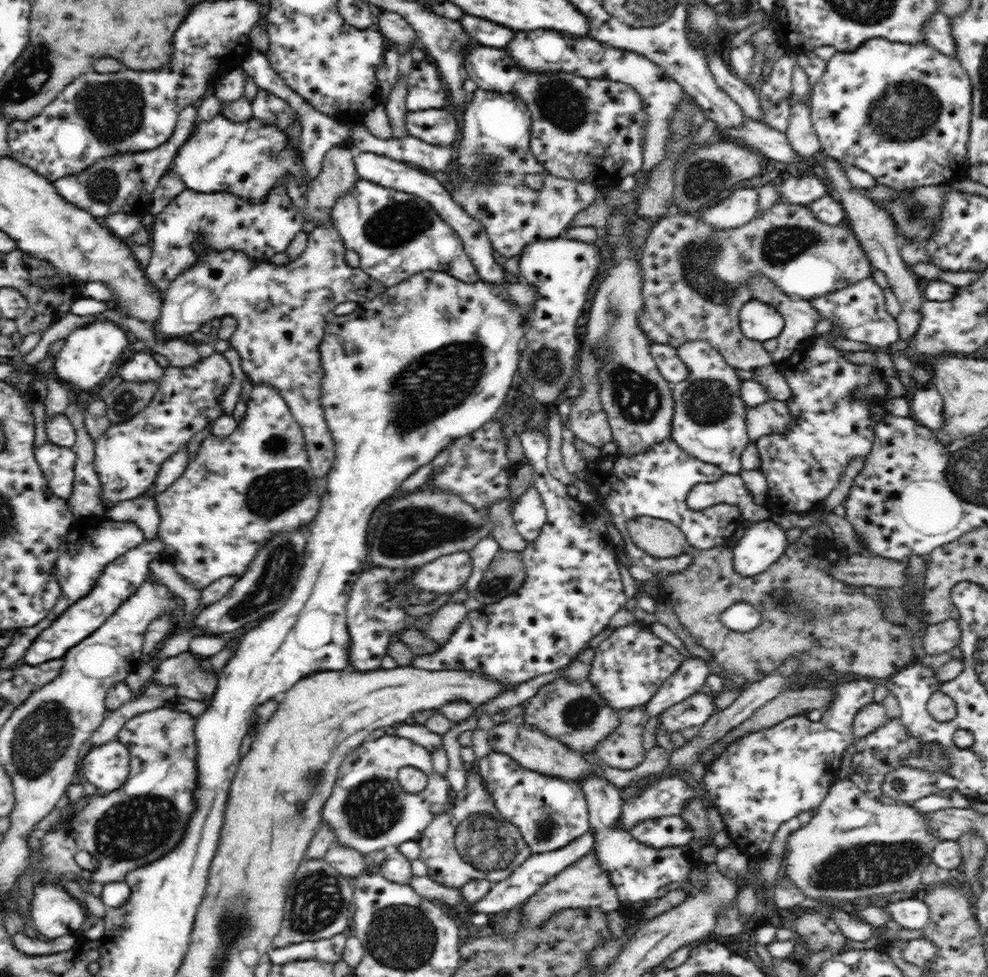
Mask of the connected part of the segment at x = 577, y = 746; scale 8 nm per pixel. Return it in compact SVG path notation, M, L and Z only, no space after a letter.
M584 649L564 667L564 672L556 680L542 686L536 696L528 700L522 719L522 722L528 722L532 728L542 730L551 738L560 739L560 742L580 754L594 753L595 746L619 725L622 714L610 709L595 686L588 681L587 674L594 656L594 649Z

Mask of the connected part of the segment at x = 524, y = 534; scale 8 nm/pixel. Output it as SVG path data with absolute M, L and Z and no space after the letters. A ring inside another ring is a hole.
M534 486L517 499L516 504L511 506L511 515L520 538L530 542L540 534L547 512Z

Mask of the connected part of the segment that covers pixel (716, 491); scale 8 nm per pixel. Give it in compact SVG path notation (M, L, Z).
M724 473L718 482L700 483L687 496L687 506L694 511L716 504L730 504L739 508L741 516L752 524L768 518L768 512L754 503L741 475Z

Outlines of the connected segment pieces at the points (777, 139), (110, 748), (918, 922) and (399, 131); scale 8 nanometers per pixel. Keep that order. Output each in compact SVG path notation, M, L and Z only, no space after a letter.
M746 117L739 127L724 127L722 132L726 136L744 140L753 150L759 150L764 156L780 162L796 162L802 158L792 150L786 133L772 128L764 121L756 121Z
M120 741L92 746L82 760L83 773L101 792L116 790L129 773L129 750Z
M914 897L890 903L885 908L890 920L899 924L902 929L922 930L929 922L928 907L924 902Z
M398 78L392 92L388 94L386 100L385 111L389 116L389 121L392 125L393 138L406 138L408 129L406 129L406 118L409 113L405 103L405 94L408 90L408 78Z

